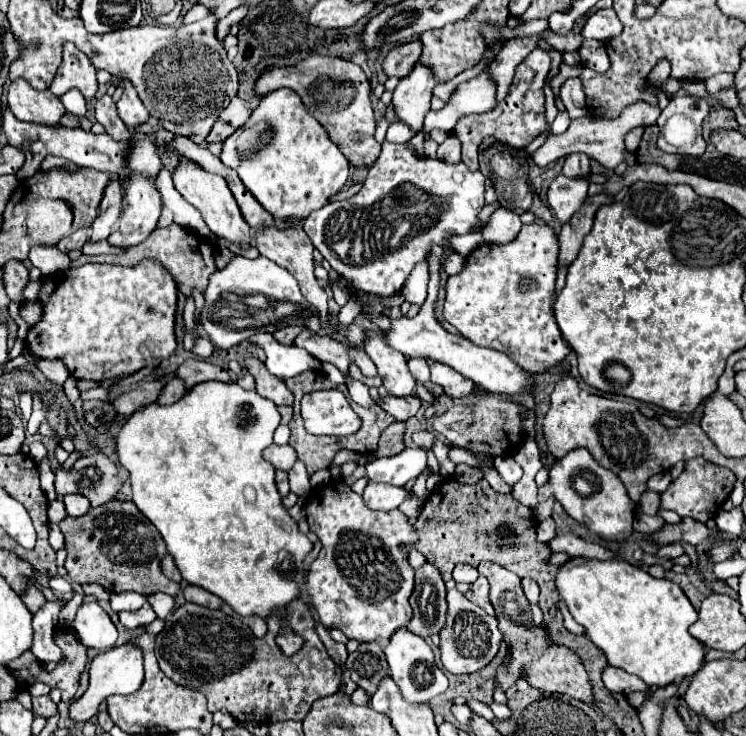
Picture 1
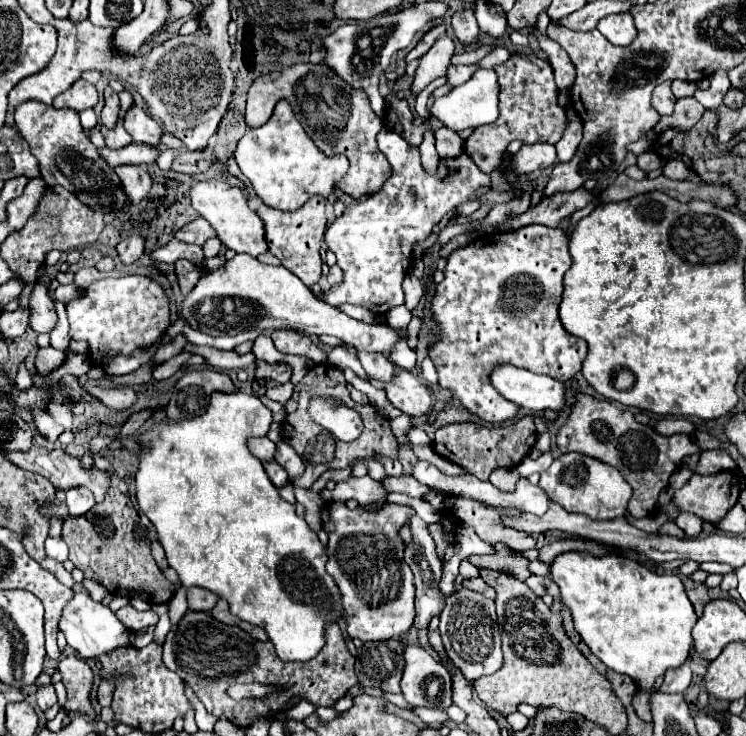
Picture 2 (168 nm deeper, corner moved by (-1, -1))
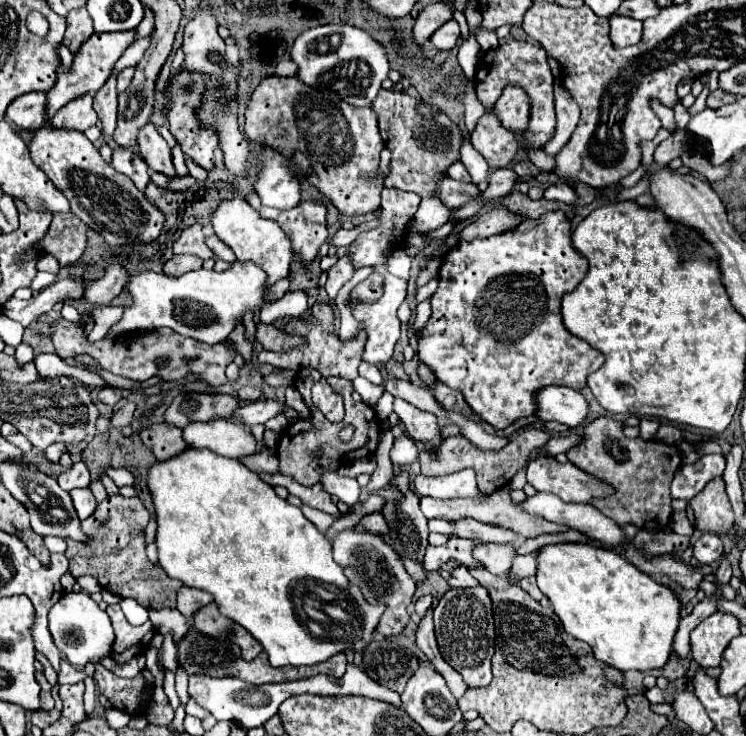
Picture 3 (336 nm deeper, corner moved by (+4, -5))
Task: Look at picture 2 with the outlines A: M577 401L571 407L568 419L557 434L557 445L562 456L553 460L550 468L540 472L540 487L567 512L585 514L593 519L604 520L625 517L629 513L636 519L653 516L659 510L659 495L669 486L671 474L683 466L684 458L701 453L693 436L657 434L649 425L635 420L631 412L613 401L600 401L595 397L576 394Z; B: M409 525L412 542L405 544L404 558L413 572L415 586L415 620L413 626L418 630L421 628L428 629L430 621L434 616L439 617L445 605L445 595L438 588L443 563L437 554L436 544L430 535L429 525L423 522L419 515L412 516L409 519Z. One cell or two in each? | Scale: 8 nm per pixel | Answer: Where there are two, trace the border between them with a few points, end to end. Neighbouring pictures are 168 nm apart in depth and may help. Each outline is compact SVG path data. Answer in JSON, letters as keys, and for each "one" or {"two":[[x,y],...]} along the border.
{"A":{"two":[[563,453],[570,451],[583,453],[615,467],[632,490],[627,502],[627,512]]},"B":"one"}

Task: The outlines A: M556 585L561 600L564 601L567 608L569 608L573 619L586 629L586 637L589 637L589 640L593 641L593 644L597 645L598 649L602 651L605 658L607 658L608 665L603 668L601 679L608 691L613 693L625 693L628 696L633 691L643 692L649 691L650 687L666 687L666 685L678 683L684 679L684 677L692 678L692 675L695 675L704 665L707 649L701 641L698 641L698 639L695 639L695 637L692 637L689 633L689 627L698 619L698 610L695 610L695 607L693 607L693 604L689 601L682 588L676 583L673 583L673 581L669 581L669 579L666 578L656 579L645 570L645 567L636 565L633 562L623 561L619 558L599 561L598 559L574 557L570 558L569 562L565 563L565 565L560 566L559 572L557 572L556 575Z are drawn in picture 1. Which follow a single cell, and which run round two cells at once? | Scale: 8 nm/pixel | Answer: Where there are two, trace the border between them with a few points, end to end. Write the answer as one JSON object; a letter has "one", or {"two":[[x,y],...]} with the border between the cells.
{"A":{"two":[[608,665],[611,664],[631,674],[635,674],[649,688]]}}

